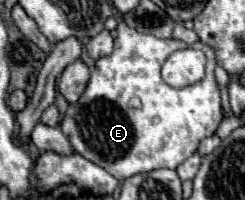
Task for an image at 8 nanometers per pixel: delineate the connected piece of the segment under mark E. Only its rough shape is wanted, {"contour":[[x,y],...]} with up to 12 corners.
{"contour":[[118,23],[60,129],[118,181],[176,169],[224,117],[214,51],[162,81],[184,41]]}

